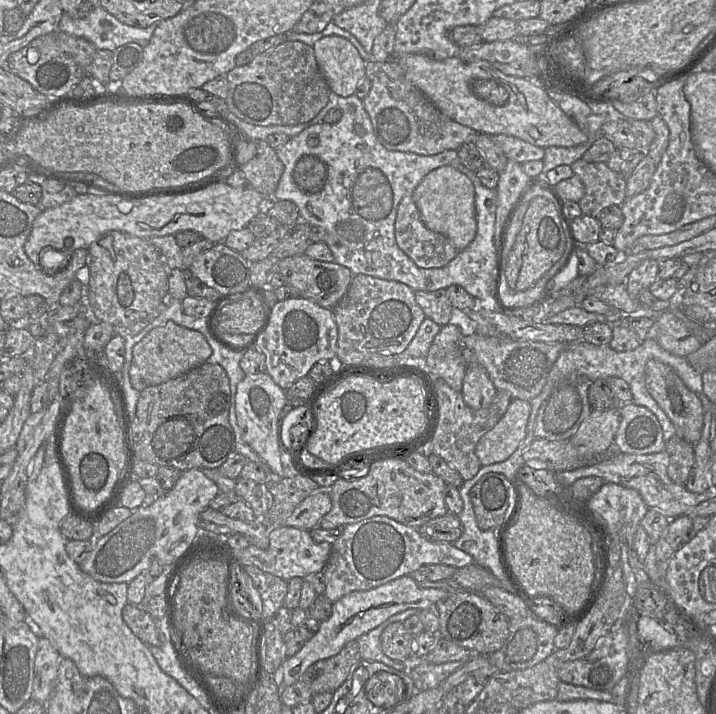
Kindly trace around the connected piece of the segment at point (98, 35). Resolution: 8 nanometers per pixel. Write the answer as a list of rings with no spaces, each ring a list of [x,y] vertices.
[[[98,5],[83,19],[71,18],[64,12],[58,30],[82,37],[93,43],[99,50],[114,51],[130,42],[135,42],[144,48],[158,24],[159,22],[156,22],[146,28],[129,26]]]

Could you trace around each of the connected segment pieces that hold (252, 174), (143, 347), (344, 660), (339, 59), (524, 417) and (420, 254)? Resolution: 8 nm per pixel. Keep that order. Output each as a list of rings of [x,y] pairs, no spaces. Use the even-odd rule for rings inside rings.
[[[264,140],[252,141],[256,153],[247,163],[238,167],[246,177],[249,186],[271,199],[284,171],[284,165],[276,150]]]
[[[168,321],[153,328],[134,346],[130,368],[132,386],[141,392],[147,387],[177,378],[206,363],[212,352],[210,344],[201,332]]]
[[[353,640],[348,642],[337,655],[309,666],[299,680],[310,687],[313,695],[322,692],[334,693],[348,678],[351,668],[360,660],[358,642]]]
[[[327,36],[313,48],[319,70],[331,91],[341,97],[353,95],[366,77],[366,63],[355,46],[345,38]]]
[[[512,399],[496,425],[477,442],[475,454],[481,466],[507,460],[526,436],[530,401]]]
[[[411,195],[403,197],[398,206],[395,238],[399,248],[420,268],[444,267],[458,252],[447,237],[424,225]]]

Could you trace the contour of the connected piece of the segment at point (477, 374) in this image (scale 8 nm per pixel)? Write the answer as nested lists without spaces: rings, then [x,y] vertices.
[[[470,364],[466,368],[462,385],[465,404],[473,410],[489,406],[497,389],[489,378],[486,370],[478,364]]]

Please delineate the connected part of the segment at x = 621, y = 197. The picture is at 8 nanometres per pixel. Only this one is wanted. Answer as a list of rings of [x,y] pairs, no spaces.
[[[578,159],[571,165],[573,174],[582,181],[585,194],[578,202],[582,214],[597,218],[603,209],[611,205],[621,205],[625,200],[626,179],[619,173],[612,171],[606,163],[590,163]]]

